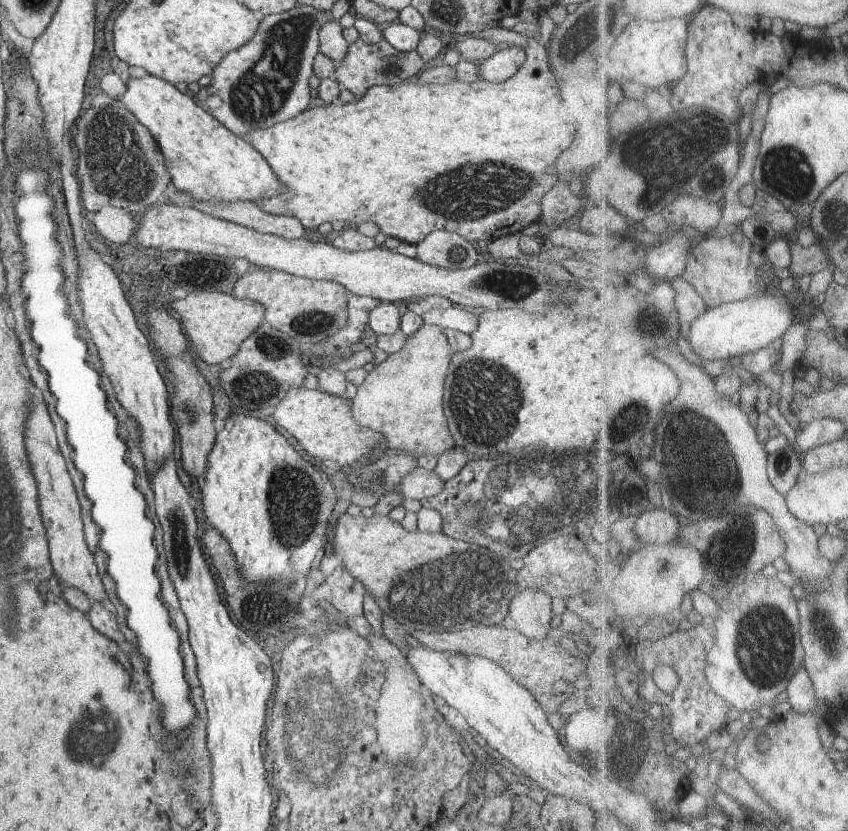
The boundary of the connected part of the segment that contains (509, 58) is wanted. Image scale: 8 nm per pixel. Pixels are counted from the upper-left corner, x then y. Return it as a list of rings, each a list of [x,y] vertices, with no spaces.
[[[500,46],[499,49],[479,63],[478,74],[482,81],[498,84],[510,78],[524,64],[525,49],[520,46]]]

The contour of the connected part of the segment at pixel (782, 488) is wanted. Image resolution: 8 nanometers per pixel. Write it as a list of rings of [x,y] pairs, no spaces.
[[[787,445],[783,449],[771,454],[769,473],[776,488],[785,495],[792,492],[800,482],[800,476],[805,469],[800,454]]]

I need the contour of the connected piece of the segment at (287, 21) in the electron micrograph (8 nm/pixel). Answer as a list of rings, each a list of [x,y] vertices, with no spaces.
[[[306,5],[296,6],[277,15],[265,16],[250,42],[246,42],[242,48],[234,52],[228,52],[220,60],[220,64],[211,74],[210,84],[197,94],[199,105],[230,132],[241,137],[246,137],[255,128],[270,128],[302,114],[310,103],[309,80],[313,75],[316,55],[320,53],[318,32],[326,22],[334,20],[330,10],[322,11]]]

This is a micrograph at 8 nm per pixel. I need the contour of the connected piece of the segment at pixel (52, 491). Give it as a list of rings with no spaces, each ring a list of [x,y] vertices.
[[[38,400],[38,404],[36,402],[32,404],[32,410],[28,416],[28,428],[26,428],[26,448],[28,448],[28,458],[32,462],[34,478],[38,482],[40,508],[42,508],[42,518],[48,534],[50,560],[52,560],[54,572],[60,578],[60,582],[80,588],[91,600],[101,602],[108,596],[100,579],[94,555],[86,542],[80,501],[66,466],[67,461],[64,462],[64,455],[54,434],[54,424],[42,400]]]

